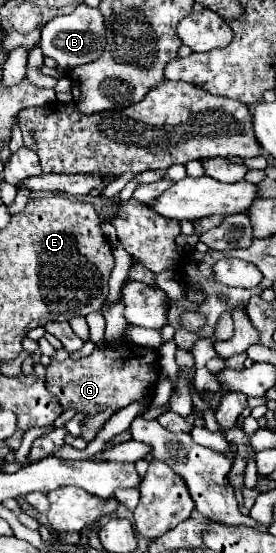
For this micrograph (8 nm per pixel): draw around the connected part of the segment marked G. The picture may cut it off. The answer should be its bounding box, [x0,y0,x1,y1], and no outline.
[46,341,160,441]

